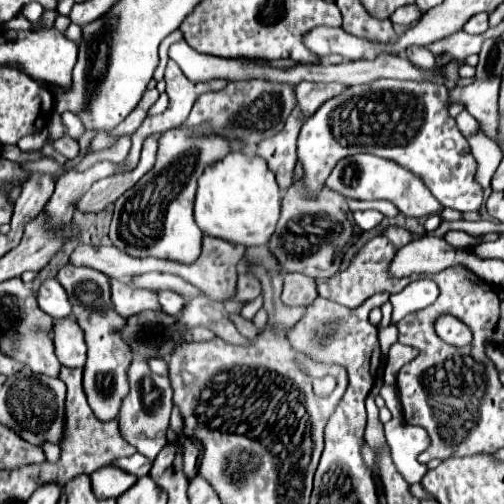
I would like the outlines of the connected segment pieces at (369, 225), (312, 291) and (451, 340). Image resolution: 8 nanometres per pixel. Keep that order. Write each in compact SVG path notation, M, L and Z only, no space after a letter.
M355 211L353 215L355 215L355 223L361 225L361 229L365 229L365 231L377 227L377 225L385 219L385 217L383 217L381 213L377 213L377 211Z
M287 273L283 277L283 293L281 301L287 307L305 307L311 305L317 297L317 283L315 279L303 273Z
M441 315L435 323L435 329L437 329L437 335L449 345L463 347L463 345L469 345L473 339L473 333L469 331L469 327L459 323L459 319L451 315Z

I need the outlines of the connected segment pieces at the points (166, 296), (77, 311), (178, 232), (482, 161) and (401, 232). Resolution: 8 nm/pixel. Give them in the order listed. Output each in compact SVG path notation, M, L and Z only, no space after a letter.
M157 291L159 295L159 303L163 307L163 311L167 311L169 315L179 315L183 311L183 307L187 305L187 299L181 297L179 293L171 293L171 291Z
M67 263L63 269L59 269L57 281L67 291L73 315L85 333L87 363L83 371L83 389L89 399L89 407L99 419L115 419L119 415L119 403L123 401L123 395L127 395L127 367L131 365L131 349L123 339L127 321L115 311L111 301L109 277L99 271L91 271L89 267L75 267Z
M169 129L161 135L155 167L139 179L139 183L115 201L109 239L111 243L131 257L157 257L177 263L193 263L201 253L201 229L193 219L193 201L197 179L203 169L223 159L239 143L223 137L189 137L189 131Z
M481 131L477 135L473 135L473 137L469 137L469 145L471 145L471 151L473 151L477 163L479 163L477 179L487 189L495 169L499 167L499 161L503 157L503 153L499 151L499 147L495 147L495 143L491 139L483 137Z
M387 227L385 229L385 237L399 249L403 245L407 245L411 241L411 235L407 229L401 229L401 227Z

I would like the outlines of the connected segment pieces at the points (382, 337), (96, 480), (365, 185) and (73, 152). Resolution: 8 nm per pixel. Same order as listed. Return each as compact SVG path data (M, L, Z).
M389 325L389 327L381 327L379 329L379 343L381 343L381 351L383 351L383 357L387 355L389 347L397 341L397 327L395 325Z
M105 465L105 467L91 473L93 493L97 499L109 499L109 497L117 499L129 487L133 487L135 481L137 481L135 475L127 475L125 471L119 471L111 465Z
M369 153L351 155L351 157L339 161L337 167L331 171L325 185L333 191L339 191L341 195L345 195L349 199L391 201L407 217L425 217L425 215L441 213L441 209L443 209L419 175L413 175L409 169L399 167L399 163L395 163L391 159L383 159L383 157L369 155Z
M65 135L65 139L61 139L61 141L46 140L46 144L53 145L53 147L55 147L61 155L65 155L67 159L77 157L77 153L79 153L79 143L77 143L75 139L71 139L69 135Z

